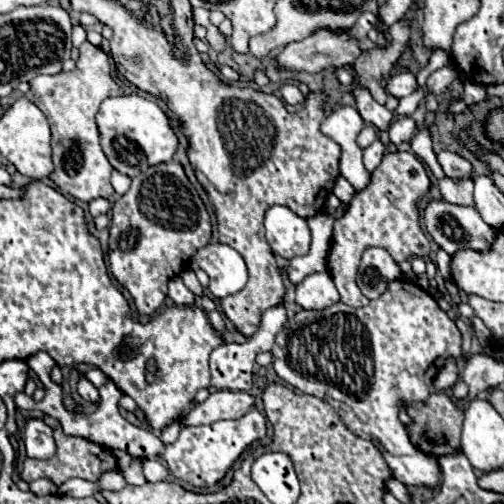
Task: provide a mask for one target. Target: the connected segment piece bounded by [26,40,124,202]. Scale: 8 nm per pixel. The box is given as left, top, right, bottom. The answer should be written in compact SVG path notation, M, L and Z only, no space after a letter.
M86 40L80 46L80 58L72 72L36 76L34 80L30 80L30 90L26 92L26 98L44 112L52 130L54 172L50 174L50 178L62 192L80 202L110 198L114 194L114 188L110 184L112 166L100 148L100 134L94 120L102 100L124 94L110 72L110 56L102 48L92 46Z

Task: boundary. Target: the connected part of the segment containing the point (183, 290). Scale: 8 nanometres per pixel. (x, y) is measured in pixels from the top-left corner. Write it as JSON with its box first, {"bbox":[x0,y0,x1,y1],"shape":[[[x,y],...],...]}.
{"bbox":[168,276,194,306],"shape":[[[178,276],[172,278],[168,284],[168,298],[176,306],[192,306],[194,304],[194,294],[184,286],[184,282]]]}

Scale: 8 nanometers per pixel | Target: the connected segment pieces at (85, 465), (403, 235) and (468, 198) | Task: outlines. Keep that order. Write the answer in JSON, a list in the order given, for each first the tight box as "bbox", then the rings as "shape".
[{"bbox":[22,428,116,484],"shape":[[[62,428],[54,430],[54,438],[58,444],[58,452],[56,456],[48,458],[48,460],[34,460],[34,458],[26,458],[22,464],[22,480],[24,482],[34,482],[38,478],[50,478],[54,484],[64,484],[64,476],[80,476],[84,480],[96,480],[100,478],[102,472],[116,468],[116,458],[112,456],[112,450],[102,448],[86,438],[76,438],[76,436],[66,436],[62,432]]]},{"bbox":[328,152,430,308],"shape":[[[386,152],[380,166],[372,172],[370,184],[356,192],[346,204],[344,214],[336,220],[332,232],[332,246],[328,250],[328,272],[340,292],[340,300],[348,306],[360,308],[368,304],[368,298],[360,294],[356,286],[356,270],[360,256],[370,246],[380,246],[390,252],[390,256],[400,264],[410,256],[424,258],[430,252],[430,244],[418,224],[418,198],[426,196],[430,180],[422,162],[412,152]]]},{"bbox":[440,178,474,206],"shape":[[[442,178],[440,180],[440,192],[446,202],[460,204],[460,206],[474,206],[472,198],[472,178]]]}]

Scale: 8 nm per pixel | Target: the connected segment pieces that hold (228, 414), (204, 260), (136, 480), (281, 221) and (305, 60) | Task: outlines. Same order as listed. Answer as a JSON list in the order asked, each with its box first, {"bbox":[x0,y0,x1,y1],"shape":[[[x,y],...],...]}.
[{"bbox":[184,390,256,426],"shape":[[[214,390],[208,400],[194,404],[194,408],[184,416],[186,426],[212,424],[216,420],[240,418],[252,406],[256,406],[256,398],[250,392],[230,392],[230,390]]]},{"bbox":[196,244,248,298],"shape":[[[208,244],[196,252],[198,266],[210,276],[210,292],[224,298],[242,290],[248,282],[248,270],[242,256],[224,244]]]},{"bbox":[124,462,146,486],"shape":[[[134,462],[130,468],[124,470],[124,478],[128,484],[134,484],[134,486],[142,486],[146,484],[146,478],[142,474],[142,464],[140,462]]]},{"bbox":[264,206,310,256],"shape":[[[270,206],[264,216],[266,240],[274,254],[304,256],[310,250],[310,228],[302,216],[286,206]]]},{"bbox":[278,30,360,72],"shape":[[[318,30],[316,34],[300,40],[300,42],[290,42],[286,50],[278,56],[278,66],[288,66],[294,70],[304,70],[304,72],[320,72],[326,68],[336,68],[344,64],[354,64],[354,60],[360,56],[358,42],[350,38],[346,32],[328,32],[328,30]]]}]

